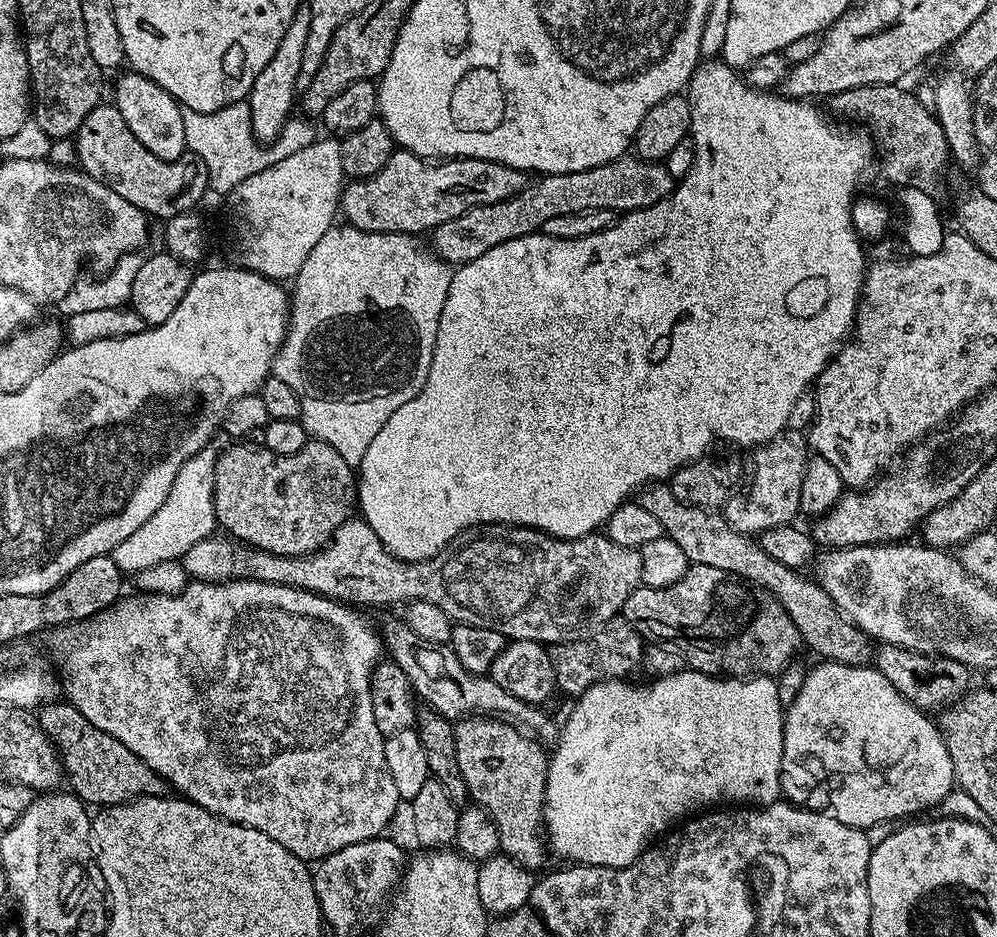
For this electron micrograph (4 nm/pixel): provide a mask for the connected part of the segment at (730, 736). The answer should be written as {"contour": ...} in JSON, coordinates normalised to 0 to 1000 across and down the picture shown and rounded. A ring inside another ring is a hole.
{"contour":[[[687,715],[671,721],[660,721],[649,728],[651,730],[630,730],[634,728],[606,726],[602,730],[592,732],[592,736],[577,744],[575,751],[578,752],[575,753],[574,761],[567,766],[566,773],[564,768],[564,776],[556,791],[550,812],[546,848],[546,887],[551,906],[562,914],[571,914],[571,919],[609,926],[623,926],[637,920],[634,917],[634,884],[630,884],[630,871],[606,871],[606,867],[638,867],[638,910],[643,914],[655,894],[669,889],[679,877],[703,864],[714,864],[719,860],[765,860],[779,857],[783,853],[782,819],[787,757],[783,756],[780,749],[780,732],[775,723],[723,724],[709,721],[706,717]]]}

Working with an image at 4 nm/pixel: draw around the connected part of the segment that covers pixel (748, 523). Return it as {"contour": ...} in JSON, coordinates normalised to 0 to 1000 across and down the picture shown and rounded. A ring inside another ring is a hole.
{"contour":[[[787,459],[769,474],[760,474],[746,491],[746,509],[741,509],[736,524],[724,543],[726,556],[745,572],[761,573],[763,568],[793,559],[802,546],[804,506],[812,490],[812,475],[805,460]]]}

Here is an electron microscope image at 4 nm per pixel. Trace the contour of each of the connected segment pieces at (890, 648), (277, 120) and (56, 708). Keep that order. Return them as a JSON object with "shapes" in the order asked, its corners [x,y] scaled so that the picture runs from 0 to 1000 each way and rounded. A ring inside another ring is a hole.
{"shapes":[[[[883,687],[877,696],[877,712],[882,715],[918,756],[932,762],[942,761],[955,755],[968,739],[972,737],[972,714],[965,707],[957,707],[948,700],[930,700],[917,694],[909,694],[905,689]]],[[[302,6],[295,15],[287,36],[283,36],[283,45],[279,45],[279,53],[275,53],[275,62],[263,74],[263,79],[255,83],[255,92],[249,97],[247,110],[253,127],[253,141],[258,149],[272,152],[281,147],[283,134],[294,123],[293,110],[298,110],[299,75],[303,75],[303,58],[307,58],[307,45],[311,36],[311,11]]],[[[41,751],[38,772],[60,805],[67,840],[85,859],[111,860],[127,858],[130,854],[139,854],[141,850],[170,848],[171,838],[157,824],[150,822],[150,818],[146,818],[134,800],[122,796],[118,788],[110,788],[106,779],[98,779],[94,771],[86,771],[86,766],[82,766],[80,759],[72,751]]]]}

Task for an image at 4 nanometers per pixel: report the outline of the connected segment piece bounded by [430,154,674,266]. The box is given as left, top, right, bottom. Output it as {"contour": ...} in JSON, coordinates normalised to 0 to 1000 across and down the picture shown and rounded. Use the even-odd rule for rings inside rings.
{"contour":[[[627,164],[616,173],[608,173],[592,181],[543,187],[508,216],[475,220],[459,228],[459,233],[434,243],[431,264],[441,276],[460,284],[475,280],[475,275],[483,275],[487,267],[495,267],[495,263],[504,263],[504,258],[543,247],[552,233],[561,233],[564,228],[584,228],[592,224],[612,224],[615,228],[639,226],[656,220],[656,216],[664,216],[664,211],[674,206],[675,200],[674,187],[667,181],[665,174],[646,171],[638,164]]]}

